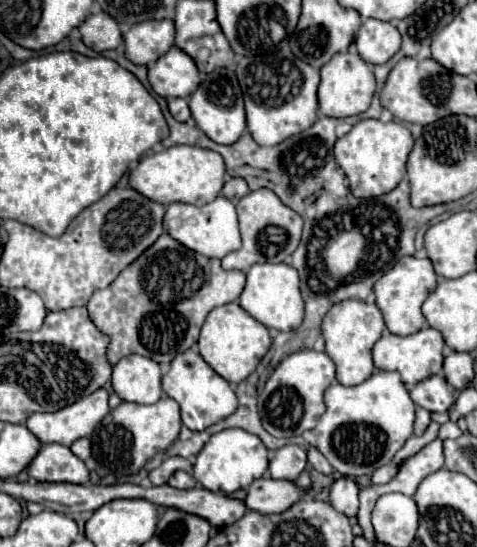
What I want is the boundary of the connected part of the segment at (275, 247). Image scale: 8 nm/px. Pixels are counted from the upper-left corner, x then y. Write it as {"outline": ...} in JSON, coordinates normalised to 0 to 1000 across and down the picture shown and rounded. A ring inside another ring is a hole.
{"outline":[[[539,346],[539,349],[518,353],[518,360],[501,364],[493,378],[501,393],[501,419],[505,419],[509,448],[505,455],[463,473],[468,492],[476,495],[497,492],[497,495],[518,499],[522,488],[535,481],[606,481],[610,463],[623,455],[631,441],[631,419],[635,419],[631,397],[614,382],[593,375],[585,360],[564,346]]]}

